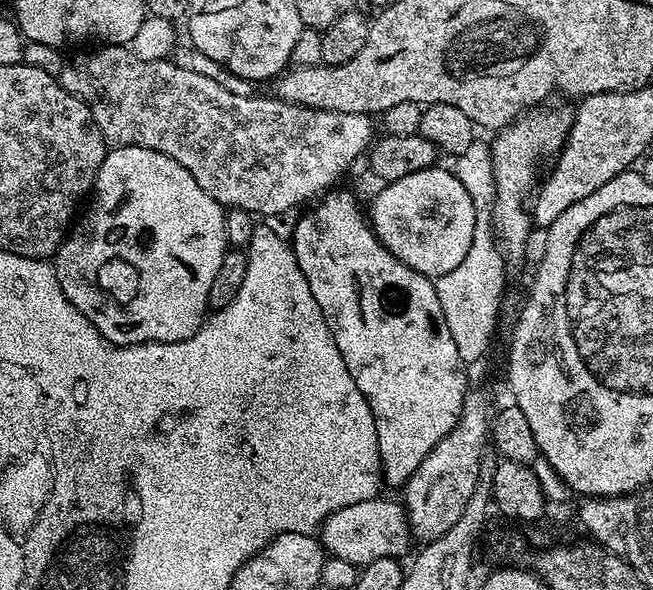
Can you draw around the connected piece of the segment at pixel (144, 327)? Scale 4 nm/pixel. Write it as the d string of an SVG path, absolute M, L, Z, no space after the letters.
M131 144L128 148L112 148L105 155L102 166L96 175L95 196L96 205L92 208L92 216L86 217L84 224L77 223L71 229L67 240L54 257L55 263L58 265L56 277L60 281L62 290L70 298L70 302L76 305L76 309L84 313L86 319L95 328L99 328L101 334L107 337L111 344L121 346L173 344L179 340L189 340L206 319L206 313L209 311L208 295L210 286L214 282L214 274L218 274L218 266L222 266L224 253L230 248L226 238L226 226L223 223L226 215L225 205L210 198L210 194L206 194L206 190L202 190L202 186L198 186L198 182L194 182L190 170L178 166L178 162L174 162L174 158L166 158L166 154L158 154L154 150L140 148L136 144Z

